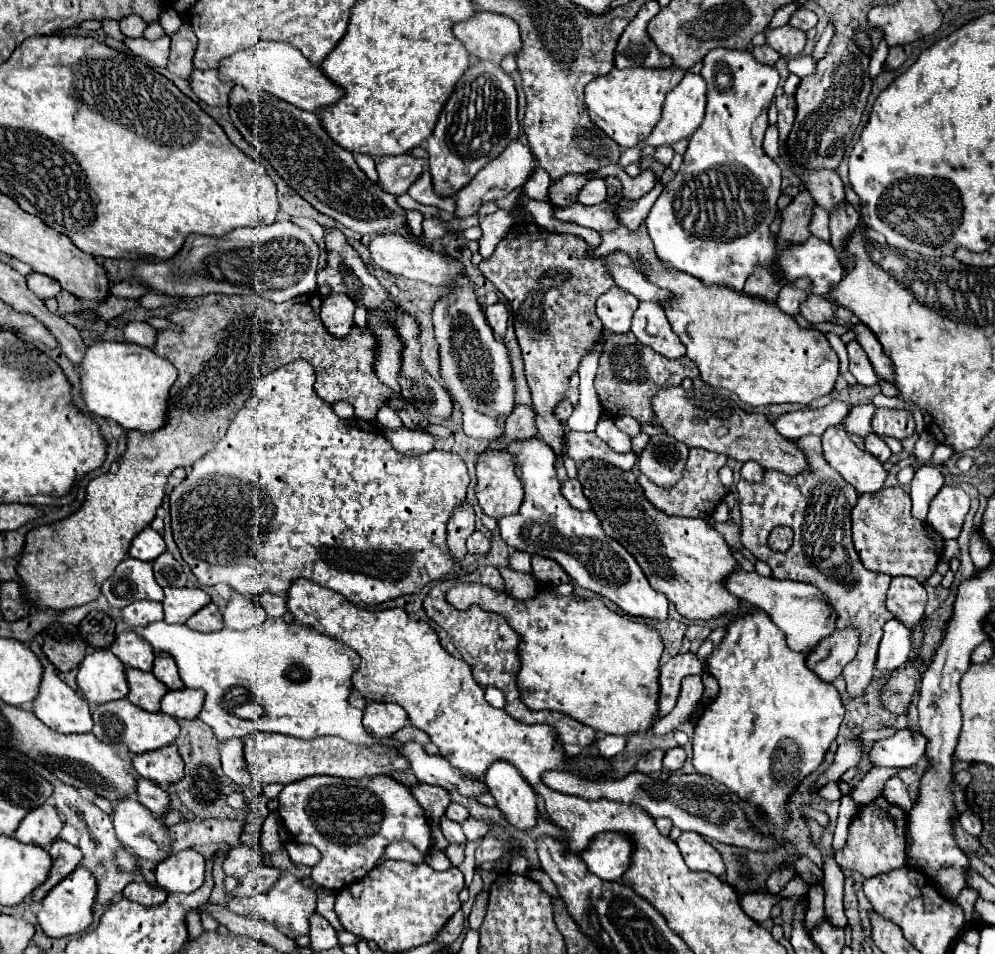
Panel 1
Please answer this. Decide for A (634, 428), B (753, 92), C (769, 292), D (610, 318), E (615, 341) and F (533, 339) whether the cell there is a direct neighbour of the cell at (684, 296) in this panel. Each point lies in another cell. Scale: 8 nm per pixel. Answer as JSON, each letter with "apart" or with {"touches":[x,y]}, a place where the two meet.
{"A":"apart","B":{"touches":[684,271]},"C":{"touches":[758,299]},"D":"apart","E":{"touches":[693,363]},"F":{"touches":[592,257]}}

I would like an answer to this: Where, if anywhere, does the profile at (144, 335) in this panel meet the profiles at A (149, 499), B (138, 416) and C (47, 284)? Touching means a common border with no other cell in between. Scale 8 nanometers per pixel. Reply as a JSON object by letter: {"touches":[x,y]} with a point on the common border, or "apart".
{"A":{"touches":[154,339]},"B":{"touches":[137,343]},"C":"apart"}

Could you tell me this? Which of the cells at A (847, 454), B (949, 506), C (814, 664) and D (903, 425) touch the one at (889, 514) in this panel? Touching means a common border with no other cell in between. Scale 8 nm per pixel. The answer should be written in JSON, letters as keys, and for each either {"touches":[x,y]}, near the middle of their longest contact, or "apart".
{"A":{"touches":[870,492]},"B":{"touches":[936,531]},"C":"apart","D":"apart"}

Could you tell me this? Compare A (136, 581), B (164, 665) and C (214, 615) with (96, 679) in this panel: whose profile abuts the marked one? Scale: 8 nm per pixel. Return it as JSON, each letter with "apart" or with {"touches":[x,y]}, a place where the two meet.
{"A":"apart","B":"apart","C":"apart"}

